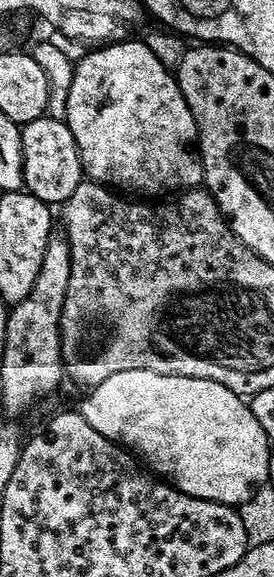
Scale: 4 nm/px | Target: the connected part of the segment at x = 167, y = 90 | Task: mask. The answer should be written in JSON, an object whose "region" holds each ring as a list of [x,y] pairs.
{"region":[[[117,39],[111,43],[101,44],[93,51],[85,52],[82,60],[75,62],[74,79],[70,79],[70,95],[66,99],[66,111],[63,115],[63,121],[70,127],[70,135],[74,135],[74,143],[78,147],[78,155],[86,155],[88,151],[94,151],[98,147],[98,143],[108,135],[108,133],[196,133],[196,120],[190,111],[190,107],[186,103],[186,99],[182,95],[180,85],[176,82],[175,76],[170,72],[169,66],[163,65],[158,59],[158,55],[154,55],[154,51],[150,51],[150,47],[144,45],[143,40],[128,41],[129,39]]]}

